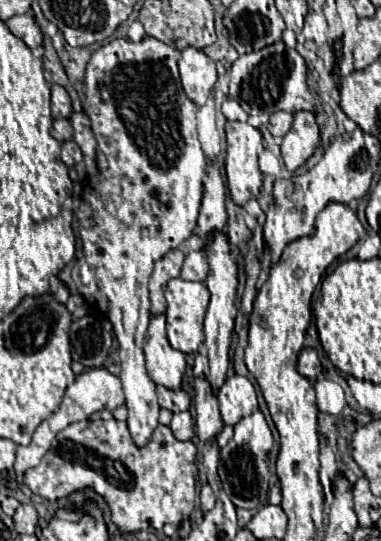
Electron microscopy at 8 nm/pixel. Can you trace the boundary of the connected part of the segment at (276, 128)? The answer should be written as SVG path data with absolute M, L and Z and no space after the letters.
M275 112L269 120L269 132L273 136L285 136L293 126L293 114L289 112Z

